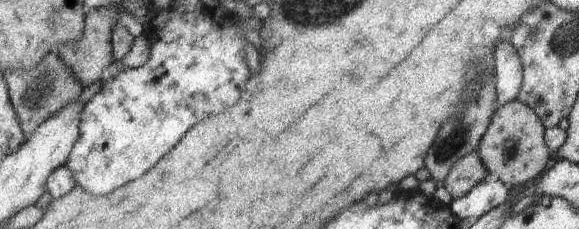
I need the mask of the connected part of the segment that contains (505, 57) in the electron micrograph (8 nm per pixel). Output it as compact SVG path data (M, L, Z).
M502 41L495 51L497 100L504 105L515 100L522 83L522 66L510 43Z

